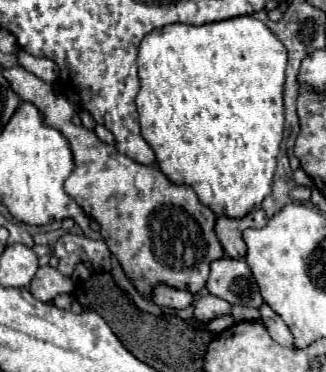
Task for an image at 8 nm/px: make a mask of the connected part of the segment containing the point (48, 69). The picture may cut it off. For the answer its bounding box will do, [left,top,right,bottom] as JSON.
[17,51,59,83]

